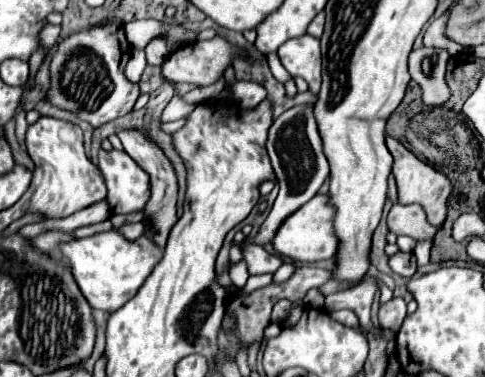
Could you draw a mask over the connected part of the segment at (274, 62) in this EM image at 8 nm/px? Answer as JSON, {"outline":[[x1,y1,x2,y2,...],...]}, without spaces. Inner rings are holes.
{"outline":[[271,52,271,56,267,56,267,62,271,73,279,82,287,82,287,78,291,78,289,72,285,72,285,68,283,68,277,52]]}

